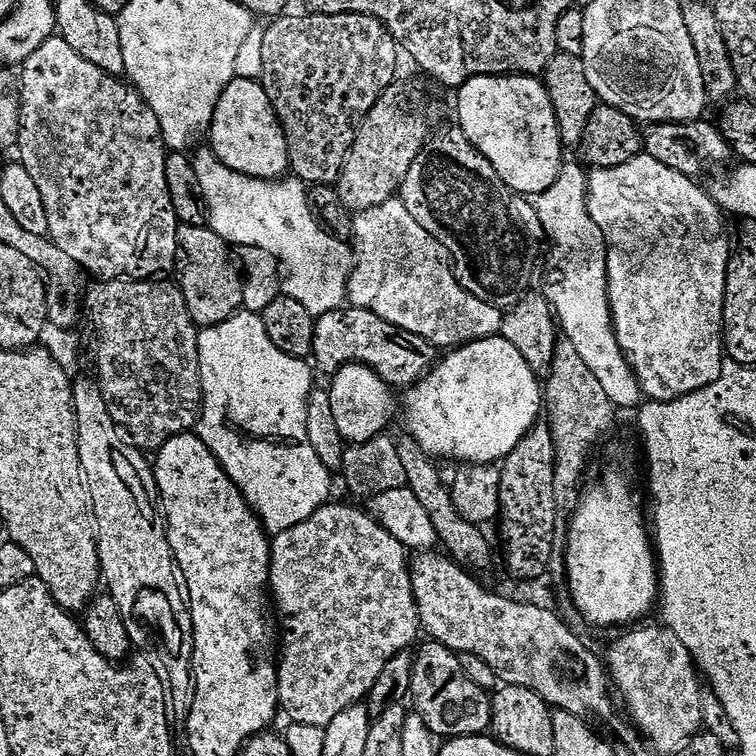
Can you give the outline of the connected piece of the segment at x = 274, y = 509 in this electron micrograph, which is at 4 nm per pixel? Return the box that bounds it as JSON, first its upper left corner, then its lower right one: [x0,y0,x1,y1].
[198,310,330,534]

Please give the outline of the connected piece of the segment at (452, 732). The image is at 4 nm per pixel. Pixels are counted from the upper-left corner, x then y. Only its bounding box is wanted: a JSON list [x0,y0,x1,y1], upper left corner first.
[410,642,492,738]

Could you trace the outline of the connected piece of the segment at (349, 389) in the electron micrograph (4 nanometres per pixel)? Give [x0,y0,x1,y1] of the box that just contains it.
[326,364,394,444]

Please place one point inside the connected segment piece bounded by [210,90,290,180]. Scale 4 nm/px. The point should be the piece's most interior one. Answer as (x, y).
(264, 159)

